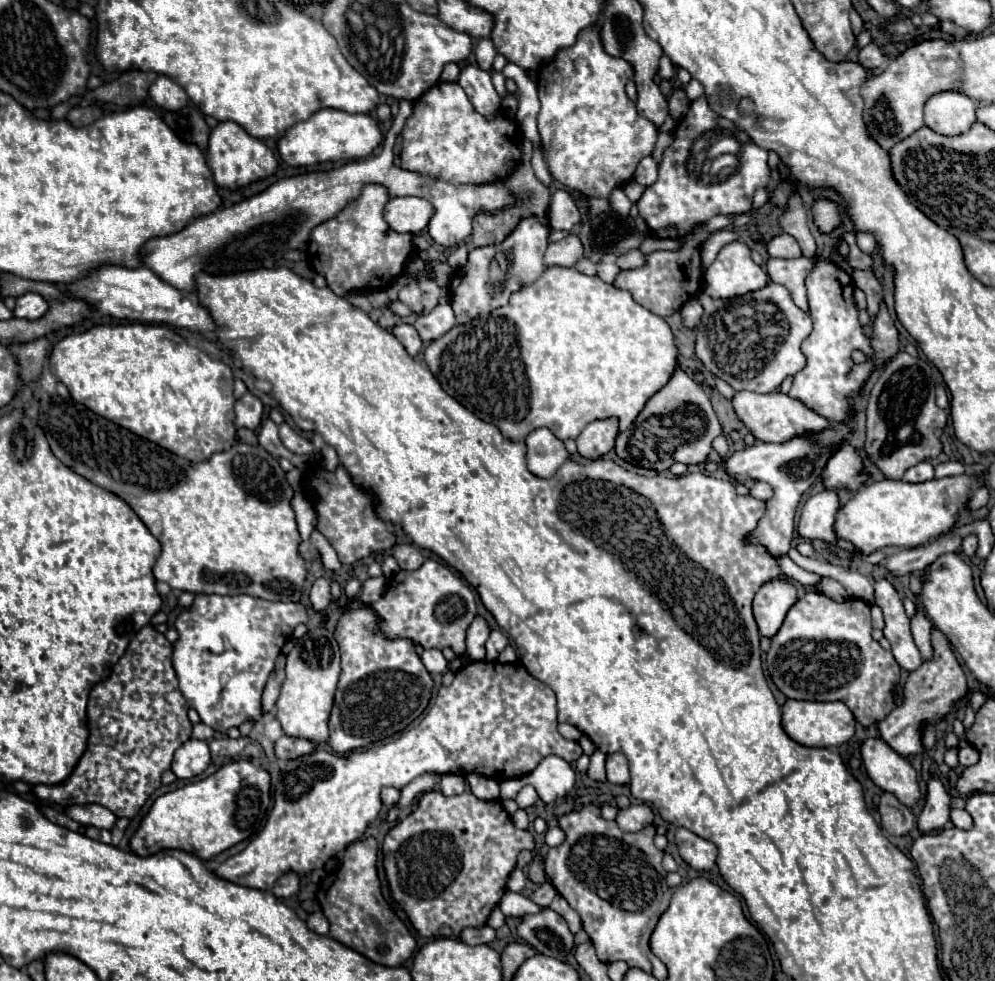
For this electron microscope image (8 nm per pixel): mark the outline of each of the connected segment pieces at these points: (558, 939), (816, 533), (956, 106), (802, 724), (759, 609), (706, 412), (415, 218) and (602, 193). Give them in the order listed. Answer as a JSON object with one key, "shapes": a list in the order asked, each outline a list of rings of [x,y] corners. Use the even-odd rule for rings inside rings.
{"shapes":[[[[550,908],[536,914],[524,914],[518,928],[518,936],[534,946],[540,954],[566,962],[574,952],[574,934],[568,930],[566,920]]],[[[822,490],[818,494],[812,494],[800,512],[800,520],[798,520],[800,536],[808,540],[820,538],[824,542],[842,546],[844,550],[850,552],[852,546],[848,542],[834,538],[834,532],[832,532],[832,524],[838,508],[840,508],[840,502],[838,502],[836,490]]],[[[940,92],[928,98],[924,106],[924,122],[938,134],[958,136],[976,122],[976,102],[960,92]]],[[[788,700],[782,708],[782,726],[790,738],[802,746],[830,748],[848,742],[856,730],[856,718],[844,702],[800,702]]],[[[788,578],[770,580],[756,592],[754,616],[756,616],[762,636],[772,638],[780,630],[788,610],[798,600],[796,594],[798,594],[798,590]]],[[[676,368],[666,386],[662,386],[636,416],[634,426],[618,434],[616,454],[626,462],[658,472],[668,470],[674,462],[702,464],[712,452],[712,440],[722,434],[718,416],[706,392],[682,368]],[[694,408],[694,412],[686,410]]],[[[392,198],[384,208],[384,220],[396,232],[416,234],[434,216],[434,206],[424,198]]],[[[602,24],[580,32],[578,42],[570,48],[560,50],[552,62],[538,72],[538,94],[540,112],[537,123],[544,149],[544,157],[554,180],[564,184],[568,190],[580,190],[592,198],[606,198],[614,188],[624,186],[644,156],[650,156],[658,136],[656,126],[636,112],[636,104],[626,96],[626,84],[634,78],[634,68],[624,58],[610,56],[600,40]]]]}

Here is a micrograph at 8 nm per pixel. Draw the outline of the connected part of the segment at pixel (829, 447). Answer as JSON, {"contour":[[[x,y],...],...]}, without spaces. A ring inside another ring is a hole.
{"contour":[[[852,408],[848,412],[848,422],[838,422],[828,426],[826,430],[820,432],[806,432],[802,436],[794,436],[786,442],[772,444],[772,442],[756,442],[752,446],[746,446],[744,450],[732,454],[726,458],[724,470],[736,480],[736,482],[746,482],[746,480],[764,480],[772,486],[774,494],[770,500],[766,500],[766,516],[758,524],[752,536],[748,536],[750,542],[764,544],[766,550],[770,550],[772,556],[786,554],[790,550],[790,542],[794,536],[794,516],[798,502],[802,494],[822,476],[828,460],[834,456],[834,452],[848,440],[854,432],[854,418],[858,410]]]}

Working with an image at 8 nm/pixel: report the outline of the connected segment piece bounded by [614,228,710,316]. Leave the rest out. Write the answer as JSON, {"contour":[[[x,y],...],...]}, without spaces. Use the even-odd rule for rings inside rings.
{"contour":[[[696,228],[692,234],[684,236],[684,244],[676,252],[652,252],[646,256],[646,266],[638,270],[622,270],[614,282],[616,288],[628,290],[632,298],[646,310],[658,316],[670,316],[682,308],[682,304],[694,298],[702,290],[700,272],[700,246],[710,234],[704,228]]]}

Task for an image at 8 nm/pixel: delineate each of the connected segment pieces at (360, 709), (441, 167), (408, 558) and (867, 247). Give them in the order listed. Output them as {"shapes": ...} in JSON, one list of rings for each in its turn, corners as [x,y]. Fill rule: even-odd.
{"shapes":[[[[370,608],[348,610],[334,630],[334,638],[342,652],[342,674],[330,716],[328,742],[338,754],[392,736],[396,728],[400,730],[420,716],[432,696],[432,678],[416,654],[416,644],[408,638],[388,638],[382,628],[378,628],[376,618],[378,614]],[[408,688],[418,690],[418,694],[408,694]]],[[[436,82],[418,100],[414,100],[412,114],[408,116],[402,128],[400,168],[416,172],[420,176],[430,176],[434,180],[446,180],[450,184],[488,184],[506,178],[518,166],[522,156],[520,146],[522,146],[522,132],[514,120],[502,114],[488,122],[474,110],[460,84]]],[[[412,544],[394,546],[392,548],[392,556],[396,558],[396,562],[398,562],[398,566],[402,570],[418,570],[422,566],[422,562],[424,562],[422,552],[416,546],[412,546]]],[[[858,232],[856,234],[856,242],[858,242],[858,248],[862,252],[866,252],[866,254],[872,254],[874,248],[876,248],[876,238],[870,232]]]]}

